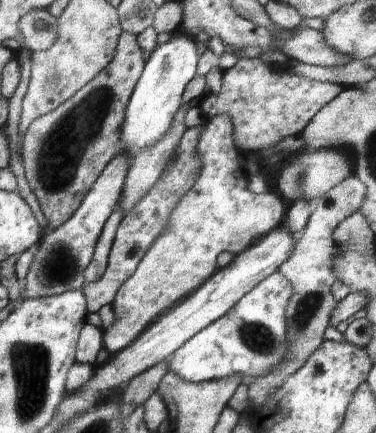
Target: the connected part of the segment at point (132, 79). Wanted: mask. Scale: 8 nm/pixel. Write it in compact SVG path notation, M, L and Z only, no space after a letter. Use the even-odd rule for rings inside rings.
M122 30L116 45L115 57L94 80L86 84L71 100L60 104L58 109L47 116L36 119L30 129L25 131L22 139L21 157L23 159L27 181L41 204L43 213L48 219L49 231L66 224L83 205L86 195L102 175L103 169L119 152L120 127L124 121L124 111L135 85L147 65L142 57L143 48L139 45L136 34Z

